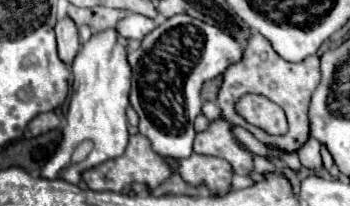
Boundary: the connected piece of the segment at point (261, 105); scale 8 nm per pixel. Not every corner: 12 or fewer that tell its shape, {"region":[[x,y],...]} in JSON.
{"region":[[244,96],[238,112],[270,134],[288,128],[282,108],[264,96]]}

